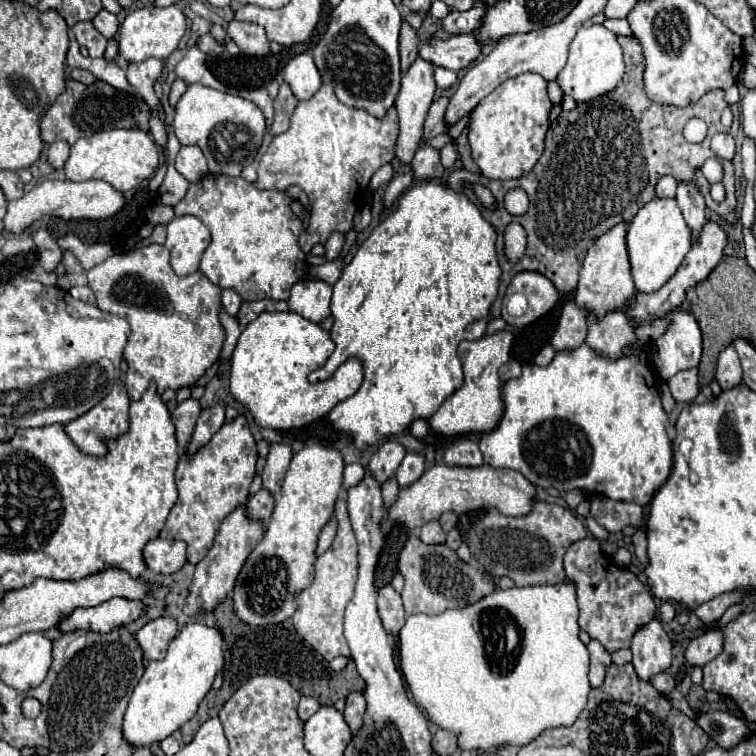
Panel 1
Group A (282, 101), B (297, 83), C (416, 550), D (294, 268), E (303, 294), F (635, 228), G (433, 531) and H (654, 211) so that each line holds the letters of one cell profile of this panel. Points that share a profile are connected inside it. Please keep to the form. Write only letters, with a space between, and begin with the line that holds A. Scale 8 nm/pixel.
A
B
C
D
E
F H
G

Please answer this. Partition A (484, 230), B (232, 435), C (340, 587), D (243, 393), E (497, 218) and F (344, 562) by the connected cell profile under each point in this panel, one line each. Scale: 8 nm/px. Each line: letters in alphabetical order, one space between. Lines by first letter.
A
B
C F
D
E

